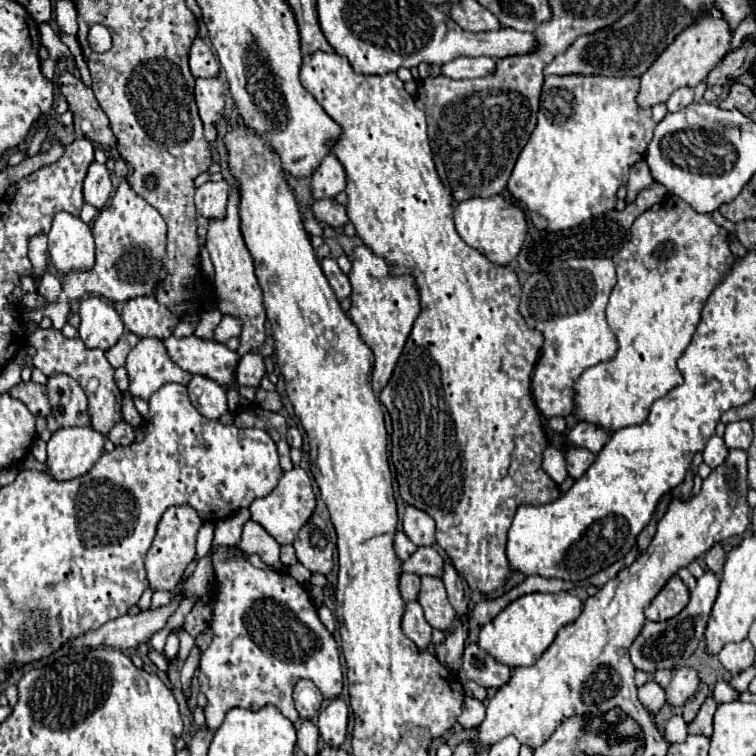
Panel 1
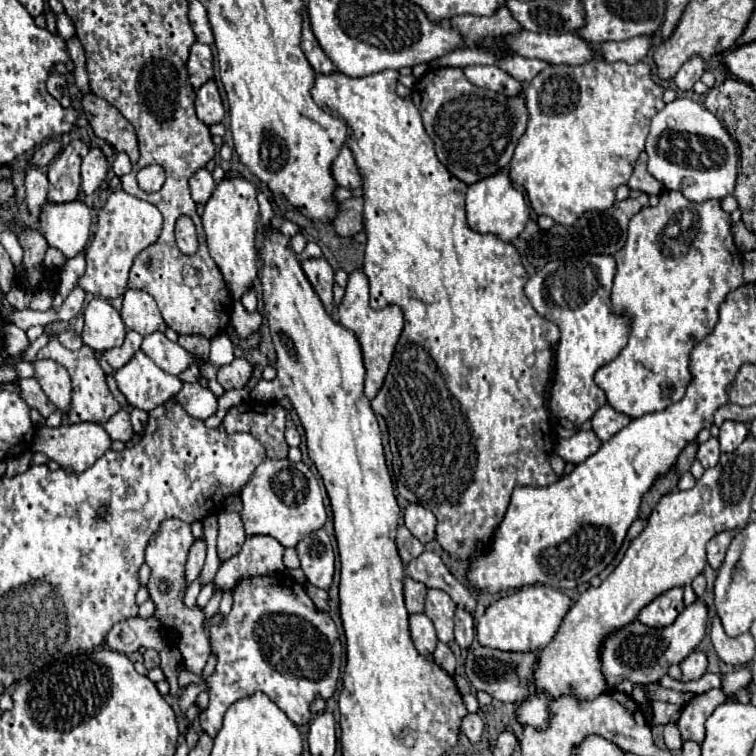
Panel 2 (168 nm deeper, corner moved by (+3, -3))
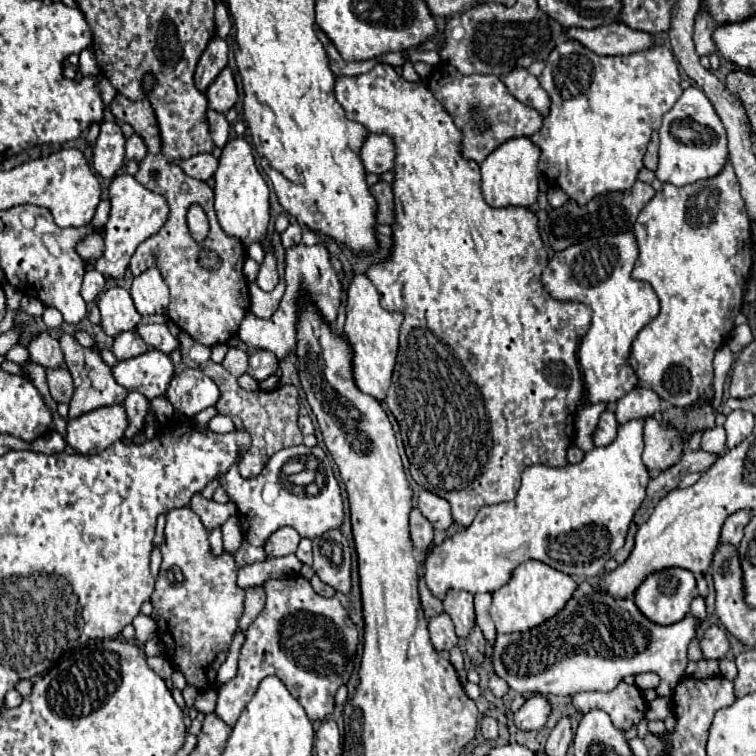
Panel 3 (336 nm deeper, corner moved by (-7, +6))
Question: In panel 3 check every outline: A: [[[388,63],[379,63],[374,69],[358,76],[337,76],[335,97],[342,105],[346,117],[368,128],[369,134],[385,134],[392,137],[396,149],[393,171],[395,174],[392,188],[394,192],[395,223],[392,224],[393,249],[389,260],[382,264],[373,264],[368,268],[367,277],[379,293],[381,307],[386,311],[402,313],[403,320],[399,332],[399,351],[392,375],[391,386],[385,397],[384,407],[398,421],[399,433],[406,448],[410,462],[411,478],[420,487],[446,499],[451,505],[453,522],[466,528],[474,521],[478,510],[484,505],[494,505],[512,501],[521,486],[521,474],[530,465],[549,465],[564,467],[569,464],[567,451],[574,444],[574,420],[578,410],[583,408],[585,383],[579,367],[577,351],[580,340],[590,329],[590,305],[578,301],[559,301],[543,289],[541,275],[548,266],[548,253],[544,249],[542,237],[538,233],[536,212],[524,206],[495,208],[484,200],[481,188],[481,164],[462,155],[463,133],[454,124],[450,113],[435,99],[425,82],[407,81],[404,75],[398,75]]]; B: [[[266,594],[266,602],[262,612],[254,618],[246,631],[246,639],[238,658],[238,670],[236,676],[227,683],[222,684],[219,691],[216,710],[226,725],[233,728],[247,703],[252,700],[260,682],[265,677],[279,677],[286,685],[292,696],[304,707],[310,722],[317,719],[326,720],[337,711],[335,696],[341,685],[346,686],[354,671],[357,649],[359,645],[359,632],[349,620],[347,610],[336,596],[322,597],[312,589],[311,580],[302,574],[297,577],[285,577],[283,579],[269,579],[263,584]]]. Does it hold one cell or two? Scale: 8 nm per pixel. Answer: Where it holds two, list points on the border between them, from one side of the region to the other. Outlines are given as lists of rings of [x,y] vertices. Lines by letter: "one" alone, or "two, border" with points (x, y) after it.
A: one
B: one

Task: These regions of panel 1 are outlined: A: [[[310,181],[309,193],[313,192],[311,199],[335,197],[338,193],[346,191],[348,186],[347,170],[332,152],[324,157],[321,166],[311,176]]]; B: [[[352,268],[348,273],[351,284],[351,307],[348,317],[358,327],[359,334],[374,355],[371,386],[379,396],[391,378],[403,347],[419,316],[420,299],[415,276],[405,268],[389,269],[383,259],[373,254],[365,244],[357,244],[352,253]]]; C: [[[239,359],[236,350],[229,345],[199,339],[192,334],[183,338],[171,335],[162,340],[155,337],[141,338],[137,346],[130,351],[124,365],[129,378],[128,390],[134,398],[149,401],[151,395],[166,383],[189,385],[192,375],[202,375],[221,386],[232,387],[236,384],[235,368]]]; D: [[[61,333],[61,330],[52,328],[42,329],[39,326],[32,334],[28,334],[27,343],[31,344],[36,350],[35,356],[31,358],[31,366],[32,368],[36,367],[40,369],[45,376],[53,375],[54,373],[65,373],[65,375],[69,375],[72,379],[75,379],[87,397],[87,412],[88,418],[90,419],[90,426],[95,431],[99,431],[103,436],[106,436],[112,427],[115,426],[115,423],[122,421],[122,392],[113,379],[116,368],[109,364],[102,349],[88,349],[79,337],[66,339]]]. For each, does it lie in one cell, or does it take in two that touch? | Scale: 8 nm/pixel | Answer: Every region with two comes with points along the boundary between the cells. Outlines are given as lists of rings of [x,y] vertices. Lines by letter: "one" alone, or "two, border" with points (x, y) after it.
A: one
B: one
C: two, border (162, 339), (162, 345), (168, 356), (191, 375)
D: one

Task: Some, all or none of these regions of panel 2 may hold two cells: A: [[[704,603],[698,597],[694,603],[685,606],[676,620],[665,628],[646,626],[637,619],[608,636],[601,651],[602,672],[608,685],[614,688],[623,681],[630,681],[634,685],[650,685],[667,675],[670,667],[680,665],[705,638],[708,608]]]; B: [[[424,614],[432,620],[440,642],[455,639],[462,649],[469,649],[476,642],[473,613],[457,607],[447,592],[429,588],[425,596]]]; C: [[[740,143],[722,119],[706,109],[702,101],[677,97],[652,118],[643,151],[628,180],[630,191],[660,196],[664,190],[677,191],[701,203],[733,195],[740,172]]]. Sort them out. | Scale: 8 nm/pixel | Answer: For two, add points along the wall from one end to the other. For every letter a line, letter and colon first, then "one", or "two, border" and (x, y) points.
A: one
B: two, border (456, 606), (452, 630), (455, 638)
C: two, border (645, 151), (646, 168), (664, 189)

